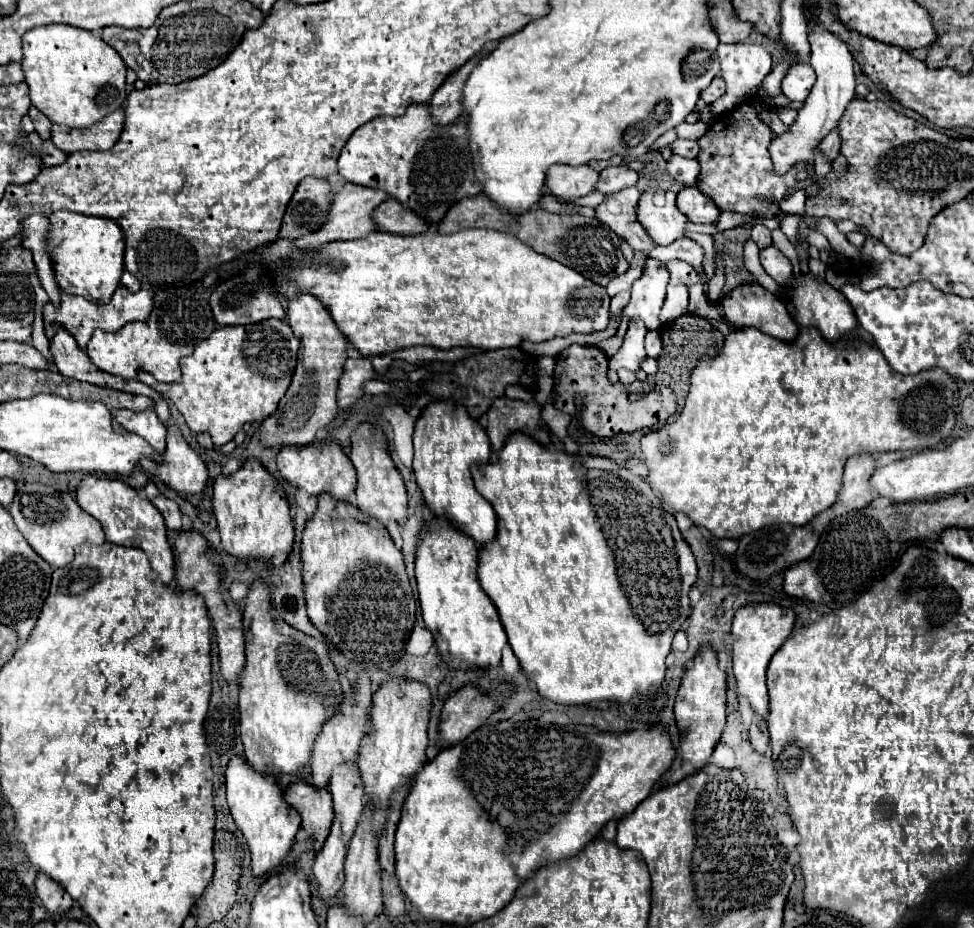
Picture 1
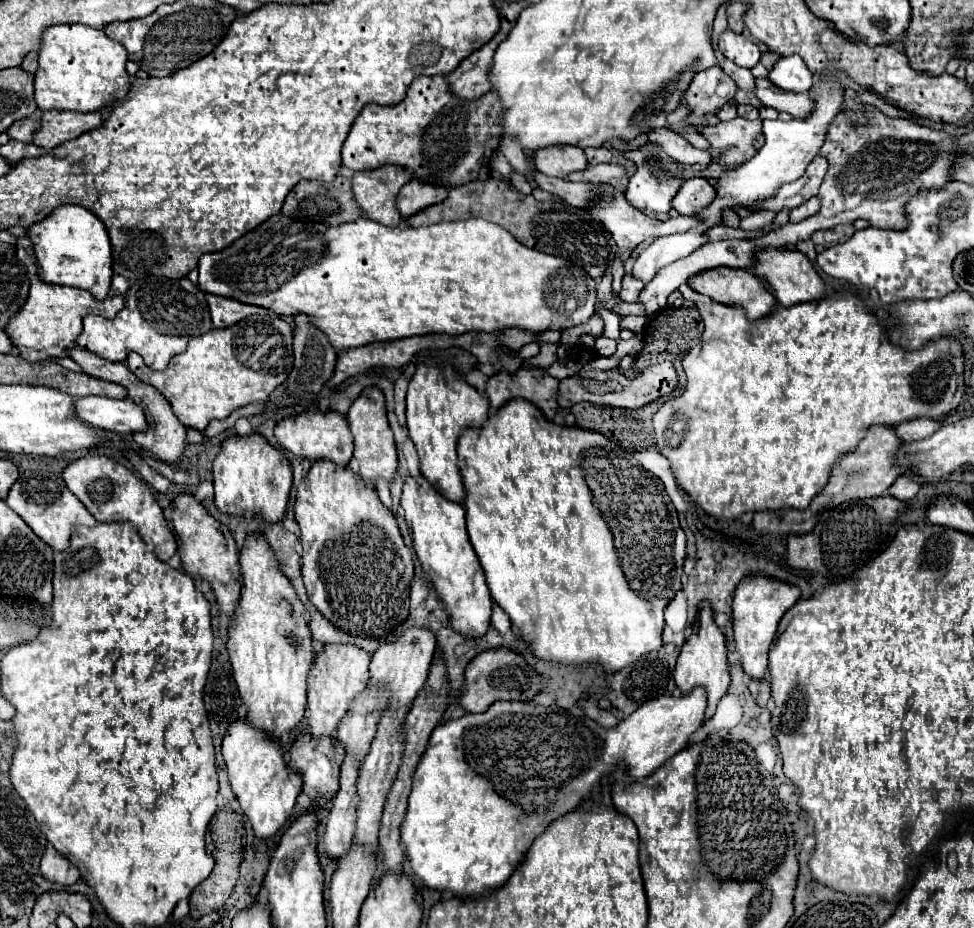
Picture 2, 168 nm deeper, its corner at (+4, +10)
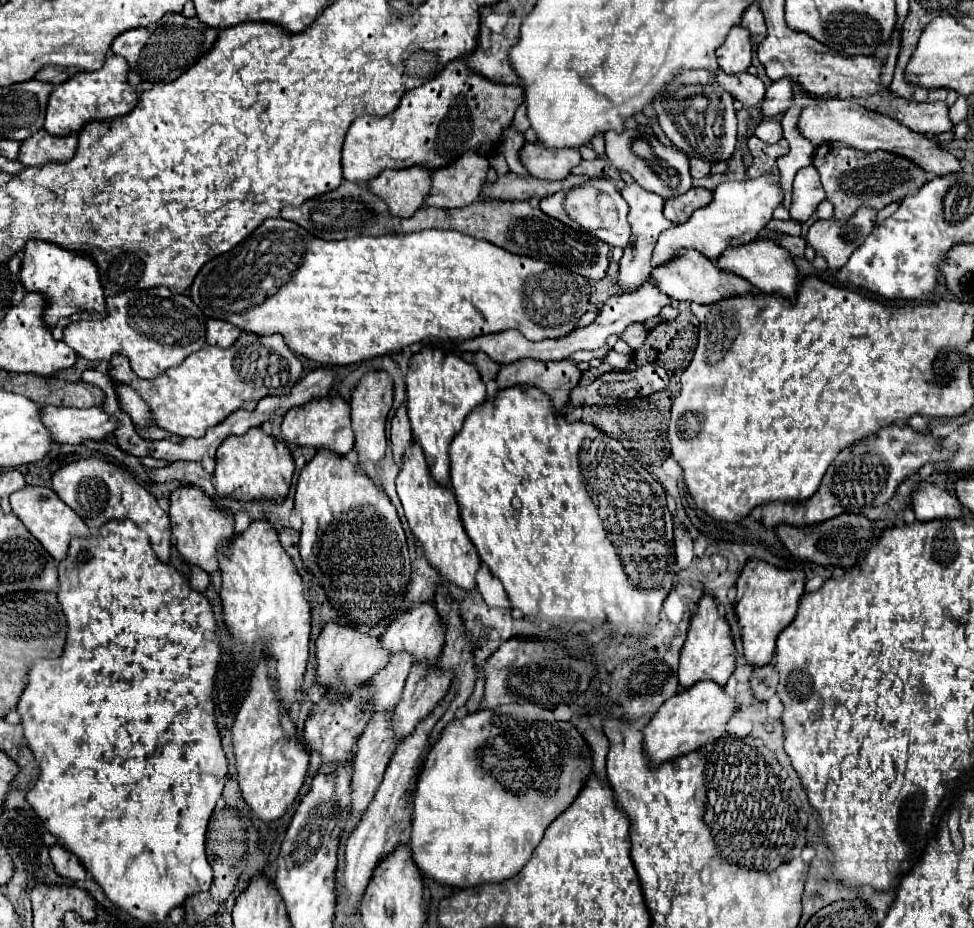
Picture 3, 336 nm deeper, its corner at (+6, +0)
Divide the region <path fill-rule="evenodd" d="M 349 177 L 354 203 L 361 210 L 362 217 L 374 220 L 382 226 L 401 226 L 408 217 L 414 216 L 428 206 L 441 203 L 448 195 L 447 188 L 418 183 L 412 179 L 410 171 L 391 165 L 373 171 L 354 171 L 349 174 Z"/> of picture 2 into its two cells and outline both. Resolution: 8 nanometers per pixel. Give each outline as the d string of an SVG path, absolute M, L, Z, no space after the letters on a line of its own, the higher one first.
M390 165L373 171L354 171L349 177L354 203L361 210L362 217L382 226L403 224L396 208L396 197L399 189L412 180L410 171Z
M412 179L399 189L396 197L396 208L404 223L408 217L414 216L428 206L441 203L445 200L446 195L448 195L447 188L418 183Z

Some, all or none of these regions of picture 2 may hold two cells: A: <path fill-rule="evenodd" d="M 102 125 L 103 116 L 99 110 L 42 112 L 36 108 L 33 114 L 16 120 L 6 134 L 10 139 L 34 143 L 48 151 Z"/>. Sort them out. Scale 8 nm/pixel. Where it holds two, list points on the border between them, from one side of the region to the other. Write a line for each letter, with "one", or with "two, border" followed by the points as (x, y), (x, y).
A: two, border (43, 112), (40, 125), (33, 136), (33, 142)

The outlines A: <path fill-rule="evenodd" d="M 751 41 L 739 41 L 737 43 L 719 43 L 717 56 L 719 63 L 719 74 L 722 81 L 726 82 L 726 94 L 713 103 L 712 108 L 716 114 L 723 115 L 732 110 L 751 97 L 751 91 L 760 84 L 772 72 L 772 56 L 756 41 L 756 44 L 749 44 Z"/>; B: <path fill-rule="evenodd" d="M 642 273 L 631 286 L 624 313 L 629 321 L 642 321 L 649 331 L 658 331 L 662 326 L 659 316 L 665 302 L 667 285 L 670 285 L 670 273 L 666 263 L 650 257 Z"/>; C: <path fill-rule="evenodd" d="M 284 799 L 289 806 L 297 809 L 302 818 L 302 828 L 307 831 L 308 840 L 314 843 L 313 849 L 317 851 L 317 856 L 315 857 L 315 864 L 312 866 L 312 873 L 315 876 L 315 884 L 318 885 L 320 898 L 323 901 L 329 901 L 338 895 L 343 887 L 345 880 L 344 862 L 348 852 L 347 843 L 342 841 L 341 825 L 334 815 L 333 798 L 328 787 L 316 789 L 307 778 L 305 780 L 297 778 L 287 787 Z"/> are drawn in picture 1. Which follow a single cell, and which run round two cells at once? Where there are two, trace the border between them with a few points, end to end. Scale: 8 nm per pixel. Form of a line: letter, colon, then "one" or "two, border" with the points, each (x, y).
A: one
B: one
C: two, border (334, 817), (322, 846), (317, 852)

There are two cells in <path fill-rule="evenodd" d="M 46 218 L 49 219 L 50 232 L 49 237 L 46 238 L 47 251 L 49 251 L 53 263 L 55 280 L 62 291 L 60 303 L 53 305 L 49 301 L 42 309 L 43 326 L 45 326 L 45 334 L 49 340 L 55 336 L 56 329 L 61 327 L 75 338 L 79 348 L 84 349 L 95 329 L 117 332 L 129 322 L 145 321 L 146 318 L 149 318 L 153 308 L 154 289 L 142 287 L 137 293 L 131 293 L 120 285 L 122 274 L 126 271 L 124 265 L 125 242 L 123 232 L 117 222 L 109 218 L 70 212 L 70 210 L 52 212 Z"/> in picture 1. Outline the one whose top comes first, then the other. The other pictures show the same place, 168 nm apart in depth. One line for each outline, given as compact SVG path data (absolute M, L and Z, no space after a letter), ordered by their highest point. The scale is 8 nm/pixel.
M58 210L48 214L49 232L47 240L47 251L53 263L55 280L62 293L81 296L93 303L109 303L113 293L120 285L122 274L126 271L124 265L125 242L124 235L117 225L117 222L109 218L99 218L88 216L80 212L70 212L70 210Z
M119 285L109 303L93 303L81 296L62 293L60 303L53 305L49 301L43 306L43 326L49 340L55 336L58 327L64 328L77 341L79 348L84 349L91 339L95 329L105 332L117 332L129 322L145 321L149 318L154 302L154 289L141 288L137 293L131 293L124 286Z

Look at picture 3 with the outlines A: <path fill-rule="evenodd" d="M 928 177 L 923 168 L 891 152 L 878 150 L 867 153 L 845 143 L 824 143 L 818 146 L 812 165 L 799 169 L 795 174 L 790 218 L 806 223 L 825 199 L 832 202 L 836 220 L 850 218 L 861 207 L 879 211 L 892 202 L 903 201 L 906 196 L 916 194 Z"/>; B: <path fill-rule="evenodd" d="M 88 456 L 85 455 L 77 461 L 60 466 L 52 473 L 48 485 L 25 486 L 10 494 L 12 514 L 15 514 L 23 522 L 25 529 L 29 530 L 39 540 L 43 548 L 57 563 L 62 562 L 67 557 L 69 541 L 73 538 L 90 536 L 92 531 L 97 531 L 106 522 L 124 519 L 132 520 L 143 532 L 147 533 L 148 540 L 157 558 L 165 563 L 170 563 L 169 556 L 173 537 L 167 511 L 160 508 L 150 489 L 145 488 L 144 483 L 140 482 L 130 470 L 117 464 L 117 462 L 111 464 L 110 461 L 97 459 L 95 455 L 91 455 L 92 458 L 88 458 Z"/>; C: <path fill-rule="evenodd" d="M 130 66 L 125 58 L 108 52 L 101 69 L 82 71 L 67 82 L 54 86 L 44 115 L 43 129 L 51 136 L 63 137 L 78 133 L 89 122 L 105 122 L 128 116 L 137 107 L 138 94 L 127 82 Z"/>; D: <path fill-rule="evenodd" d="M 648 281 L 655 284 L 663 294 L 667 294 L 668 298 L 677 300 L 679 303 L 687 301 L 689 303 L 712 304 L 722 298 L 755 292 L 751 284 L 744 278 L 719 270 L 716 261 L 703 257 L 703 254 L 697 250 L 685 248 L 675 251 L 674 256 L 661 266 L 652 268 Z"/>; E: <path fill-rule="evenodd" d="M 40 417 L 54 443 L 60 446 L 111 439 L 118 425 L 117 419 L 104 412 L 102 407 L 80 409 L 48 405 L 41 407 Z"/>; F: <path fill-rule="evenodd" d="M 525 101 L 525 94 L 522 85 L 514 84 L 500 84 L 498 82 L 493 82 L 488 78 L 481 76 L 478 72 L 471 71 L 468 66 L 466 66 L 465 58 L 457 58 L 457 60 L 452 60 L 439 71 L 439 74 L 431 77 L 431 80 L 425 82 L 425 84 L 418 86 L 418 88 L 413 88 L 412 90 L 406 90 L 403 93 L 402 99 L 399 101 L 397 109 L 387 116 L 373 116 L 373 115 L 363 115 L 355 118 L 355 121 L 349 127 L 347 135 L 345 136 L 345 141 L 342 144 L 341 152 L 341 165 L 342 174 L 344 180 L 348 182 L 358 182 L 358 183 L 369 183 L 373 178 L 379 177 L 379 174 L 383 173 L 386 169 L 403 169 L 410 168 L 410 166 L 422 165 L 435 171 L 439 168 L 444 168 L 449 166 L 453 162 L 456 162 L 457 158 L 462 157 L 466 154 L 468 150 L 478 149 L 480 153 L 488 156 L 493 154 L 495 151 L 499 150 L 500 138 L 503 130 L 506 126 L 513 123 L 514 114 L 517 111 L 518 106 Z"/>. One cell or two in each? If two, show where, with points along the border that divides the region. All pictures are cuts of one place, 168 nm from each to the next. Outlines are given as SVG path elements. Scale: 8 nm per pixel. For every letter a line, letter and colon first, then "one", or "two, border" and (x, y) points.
A: two, border (812, 164), (819, 174), (819, 180), (826, 198)
B: two, border (47, 485), (69, 508), (91, 531)
C: one
D: one
E: one
F: one

